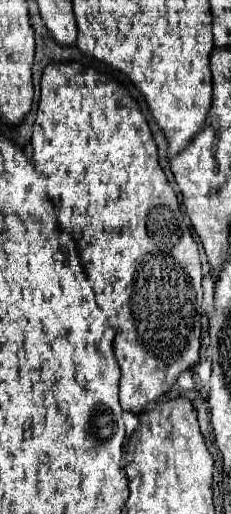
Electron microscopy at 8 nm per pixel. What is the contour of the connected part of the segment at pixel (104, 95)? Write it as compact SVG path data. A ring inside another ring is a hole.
M78 62L70 64L48 64L42 72L42 82L40 82L40 104L34 120L34 132L32 132L33 163L36 164L38 172L46 178L48 182L48 194L54 200L54 206L58 208L56 216L60 226L72 234L78 246L80 260L84 264L84 270L90 278L90 286L94 288L96 302L104 310L108 322L118 330L114 338L114 354L116 360L122 368L122 380L120 380L120 404L124 410L140 414L144 408L150 404L158 402L162 394L170 390L170 386L176 382L182 370L192 368L198 362L198 352L200 352L200 304L202 304L202 264L198 256L198 246L190 234L190 228L186 224L186 218L180 210L178 198L172 190L172 186L166 180L164 170L160 168L158 162L158 148L156 142L150 134L148 122L138 106L138 102L130 96L124 84L116 82L108 74L102 74L94 68L82 68Z

